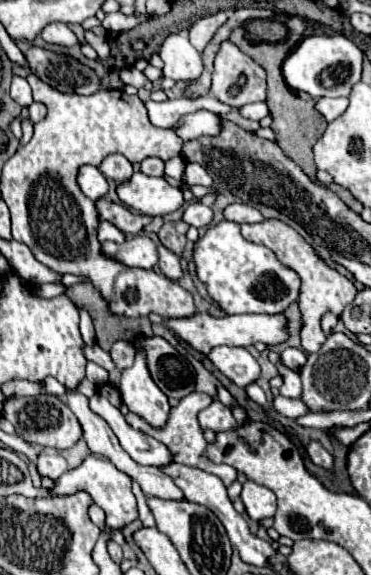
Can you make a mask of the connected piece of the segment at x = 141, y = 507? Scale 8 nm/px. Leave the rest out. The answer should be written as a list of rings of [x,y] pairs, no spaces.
[[[136,480],[132,482],[132,492],[136,497],[139,519],[141,520],[142,524],[144,526],[154,526],[155,525],[154,516],[147,505],[146,496],[142,494],[142,490],[138,482],[136,482]]]

